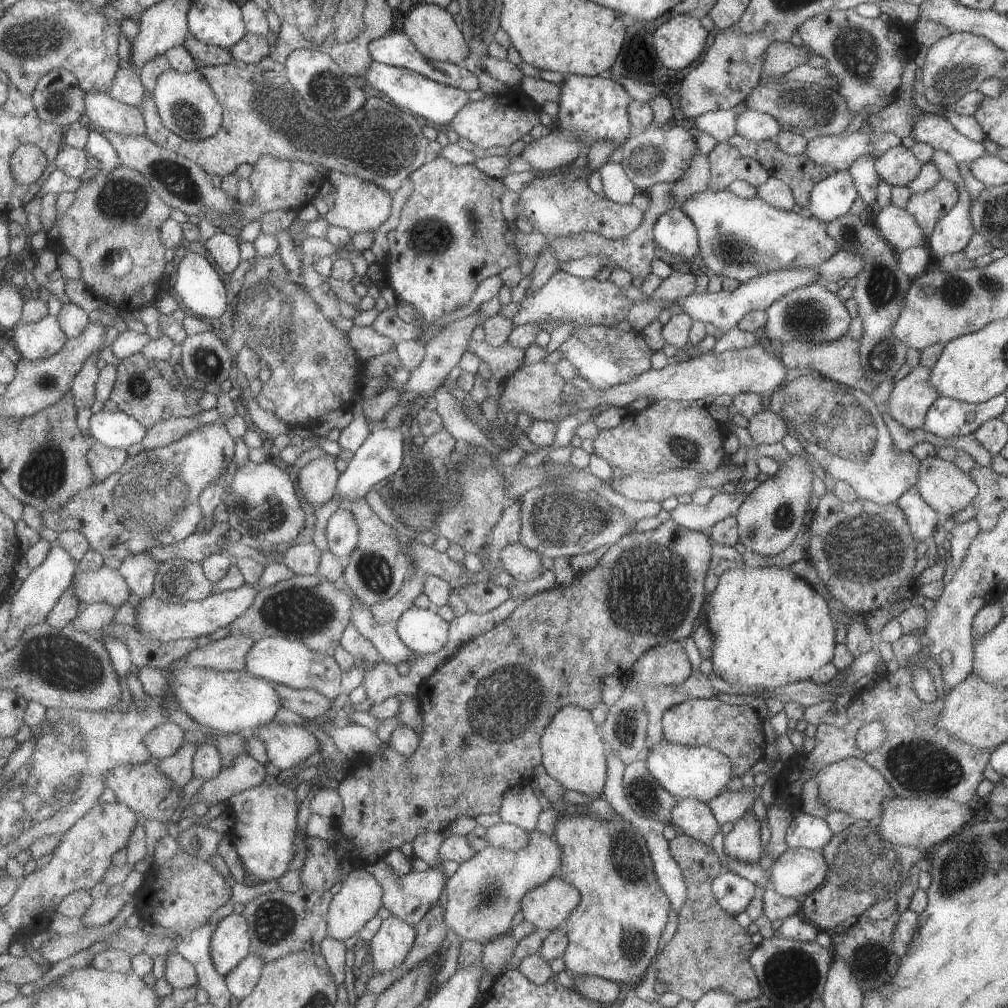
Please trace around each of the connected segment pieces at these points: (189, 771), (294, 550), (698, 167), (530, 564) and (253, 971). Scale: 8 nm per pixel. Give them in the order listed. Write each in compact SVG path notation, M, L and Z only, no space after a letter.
M185 743L184 746L173 756L161 759L161 772L173 780L175 788L183 789L183 786L194 777L194 757L197 754L198 744Z
M311 542L293 544L284 554L284 562L295 575L318 575L323 552Z
M699 151L689 160L687 170L683 172L683 176L679 181L675 181L675 186L671 186L671 196L675 198L675 208L679 209L679 204L683 200L689 198L689 194L693 196L695 192L703 192L708 190L707 182L709 182L709 164L708 154L700 154Z
M520 542L507 544L499 552L502 568L513 577L515 581L528 582L541 576L544 568L541 565L539 554L525 548Z
M250 954L237 969L226 977L226 982L233 997L240 1001L249 998L259 985L263 966L266 962L259 954Z

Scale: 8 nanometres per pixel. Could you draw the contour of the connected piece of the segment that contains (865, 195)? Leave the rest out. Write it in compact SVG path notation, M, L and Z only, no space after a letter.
M861 156L857 158L849 168L847 168L849 176L853 182L855 191L859 198L863 201L863 204L868 210L872 210L875 205L875 198L877 192L877 186L879 184L880 177L875 172L875 156Z

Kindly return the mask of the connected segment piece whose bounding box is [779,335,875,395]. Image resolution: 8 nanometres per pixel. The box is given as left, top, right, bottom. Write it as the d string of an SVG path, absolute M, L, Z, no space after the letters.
M846 335L833 340L833 342L821 342L821 344L809 345L805 342L787 342L787 344L782 345L779 358L787 369L797 369L799 366L803 366L807 370L817 370L817 374L825 376L831 381L869 395L869 392L875 391L875 386L869 380L865 380L865 374L863 374L861 364L859 364L858 349L858 342Z

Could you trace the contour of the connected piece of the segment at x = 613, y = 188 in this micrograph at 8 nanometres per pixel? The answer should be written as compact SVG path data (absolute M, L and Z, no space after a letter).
M608 161L603 166L599 166L595 172L599 173L603 192L608 200L621 205L631 203L631 199L638 189L627 178L620 163L614 164Z

